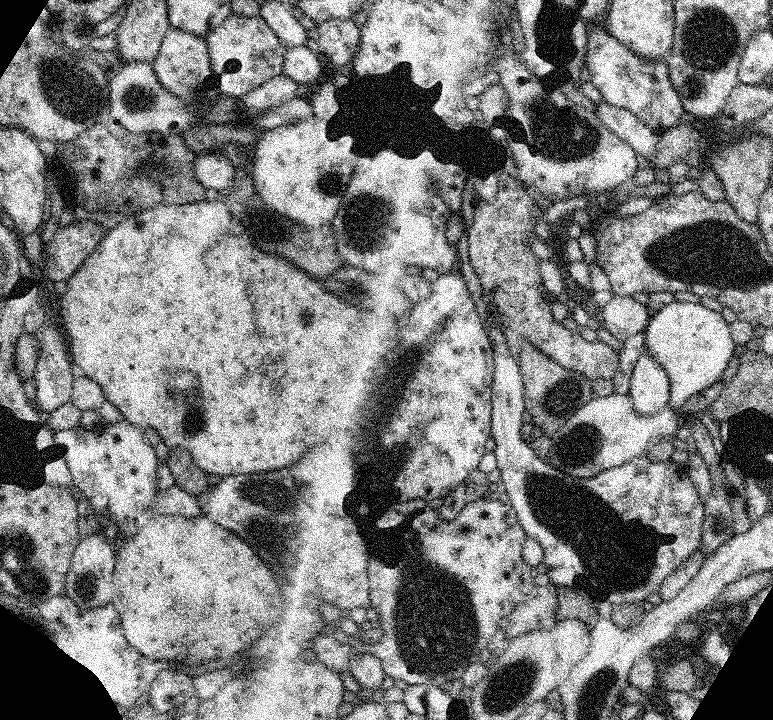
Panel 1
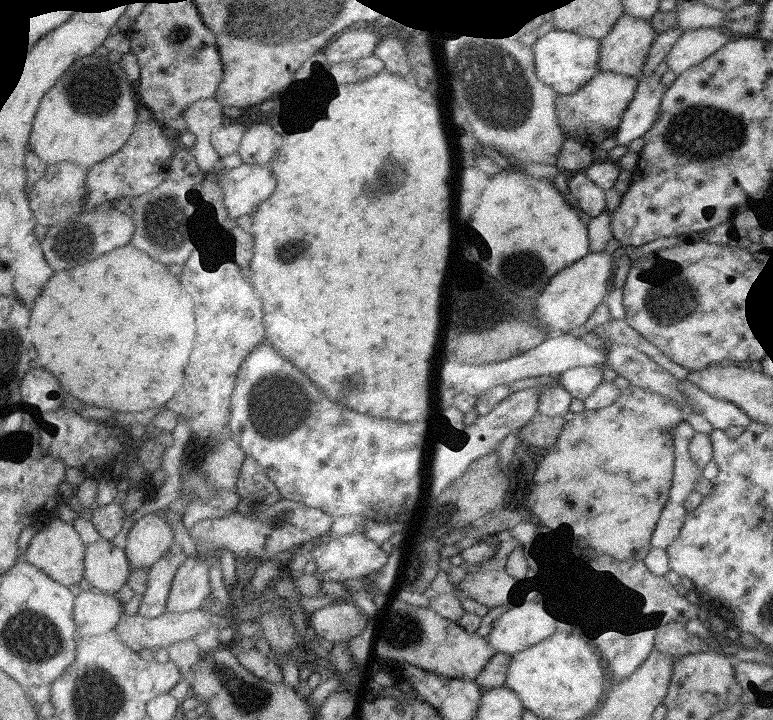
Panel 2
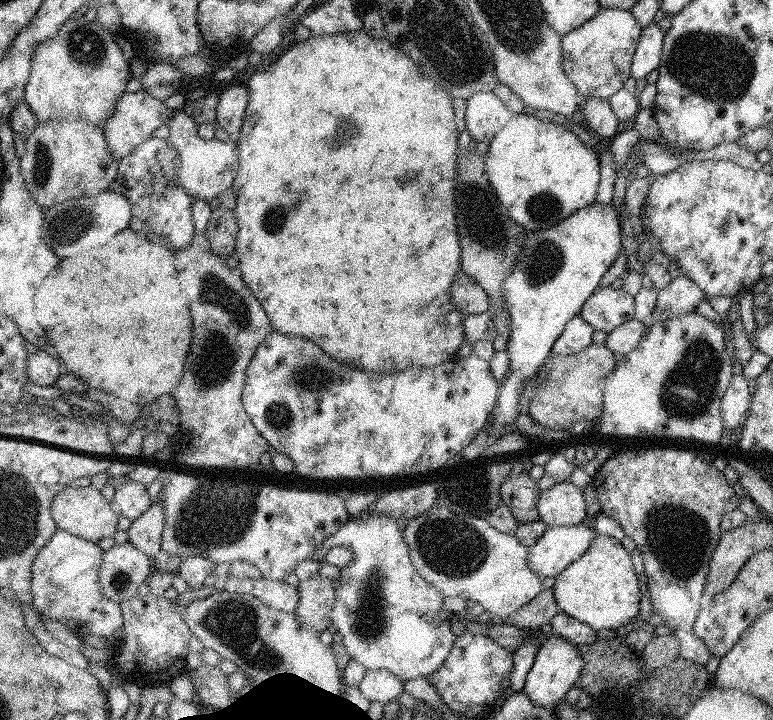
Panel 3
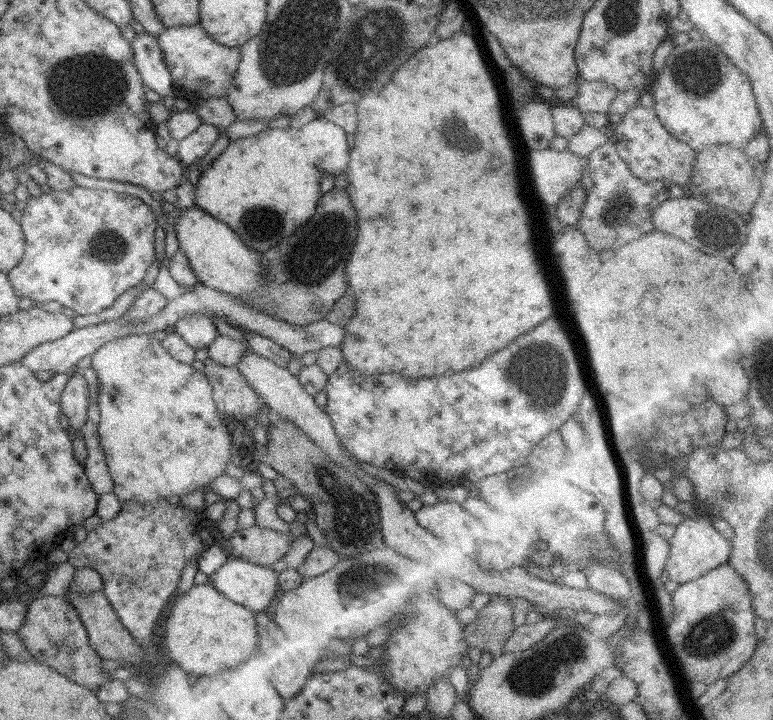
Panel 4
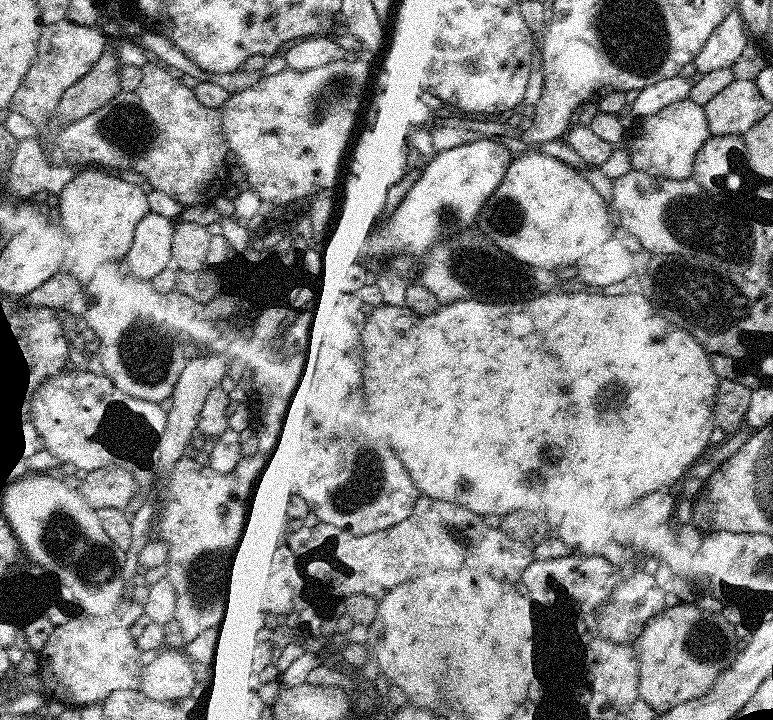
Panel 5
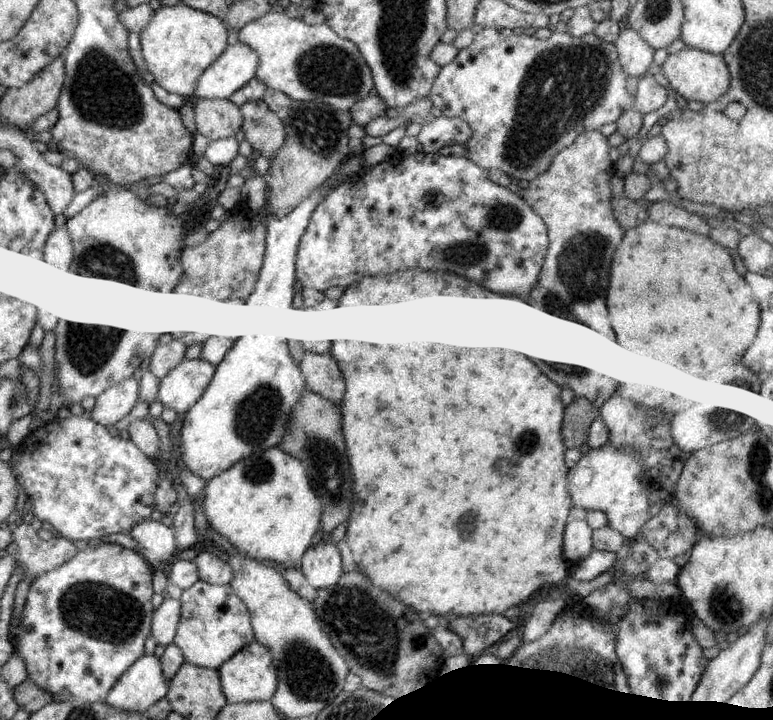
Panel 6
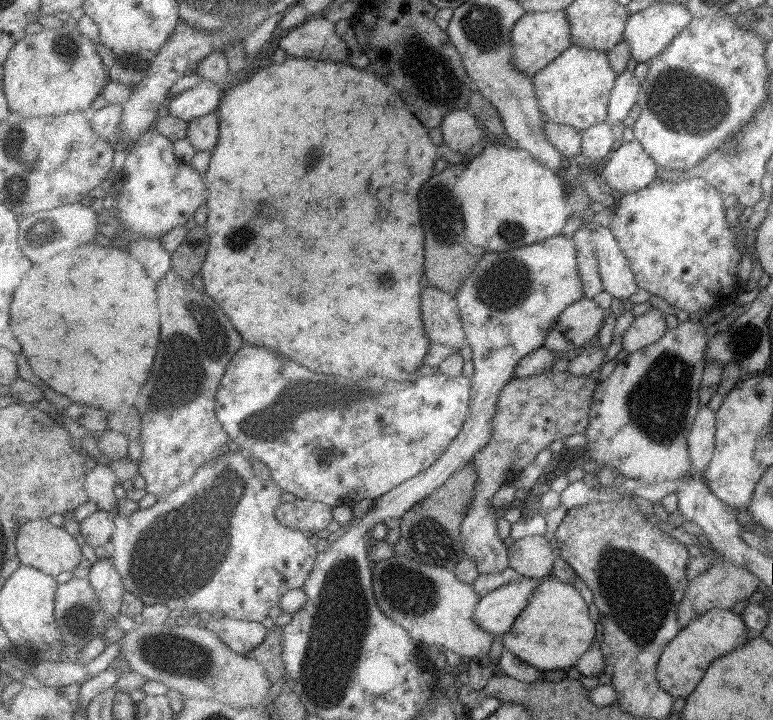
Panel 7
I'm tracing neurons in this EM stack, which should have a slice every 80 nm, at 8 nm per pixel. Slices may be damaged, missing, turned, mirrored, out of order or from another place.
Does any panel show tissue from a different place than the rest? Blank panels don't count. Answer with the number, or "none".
none

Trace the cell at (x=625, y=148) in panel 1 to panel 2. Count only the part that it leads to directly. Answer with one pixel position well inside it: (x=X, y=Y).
(x=603, y=488)

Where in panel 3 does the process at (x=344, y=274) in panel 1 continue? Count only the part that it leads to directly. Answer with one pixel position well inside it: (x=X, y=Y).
(x=471, y=298)

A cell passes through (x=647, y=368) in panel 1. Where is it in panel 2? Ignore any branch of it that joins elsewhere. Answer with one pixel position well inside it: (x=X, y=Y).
(x=518, y=629)

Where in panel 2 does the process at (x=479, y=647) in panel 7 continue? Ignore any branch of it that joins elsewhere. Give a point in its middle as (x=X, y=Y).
(x=390, y=629)

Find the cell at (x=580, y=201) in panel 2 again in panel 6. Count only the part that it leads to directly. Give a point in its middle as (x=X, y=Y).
(x=210, y=566)

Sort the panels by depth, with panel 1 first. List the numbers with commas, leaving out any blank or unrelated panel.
1, 7, 6, 3, 5, 4, 2

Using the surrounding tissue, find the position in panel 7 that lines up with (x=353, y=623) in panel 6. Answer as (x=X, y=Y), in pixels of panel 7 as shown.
(x=437, y=72)

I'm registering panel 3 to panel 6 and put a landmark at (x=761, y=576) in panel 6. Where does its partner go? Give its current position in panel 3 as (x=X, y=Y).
(x=47, y=67)

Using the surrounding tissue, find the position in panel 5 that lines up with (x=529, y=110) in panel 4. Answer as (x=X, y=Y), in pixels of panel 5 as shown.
(x=666, y=496)

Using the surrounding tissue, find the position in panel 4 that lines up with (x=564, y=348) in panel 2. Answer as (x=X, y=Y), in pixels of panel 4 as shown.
(x=211, y=301)

